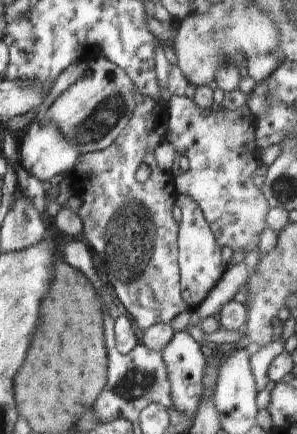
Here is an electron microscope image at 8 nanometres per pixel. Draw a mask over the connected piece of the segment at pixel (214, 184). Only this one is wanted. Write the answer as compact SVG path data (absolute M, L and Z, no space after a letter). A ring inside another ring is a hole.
M171 95L166 103L168 142L189 160L188 170L175 176L177 194L185 194L196 201L196 204L202 209L218 246L221 248L228 246L233 252L242 250L245 254L258 251L260 234L268 227L265 218L270 206L264 193L254 184L252 178L254 170L261 164L258 156L254 154L255 116L250 113L246 104L236 110L222 107L220 110L214 110L204 116L202 109L198 108L194 101L186 95Z

